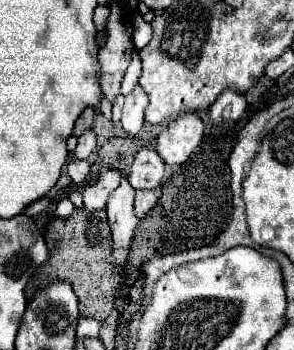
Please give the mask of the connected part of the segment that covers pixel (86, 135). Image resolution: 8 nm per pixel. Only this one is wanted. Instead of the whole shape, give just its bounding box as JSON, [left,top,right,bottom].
[75,128,97,160]

